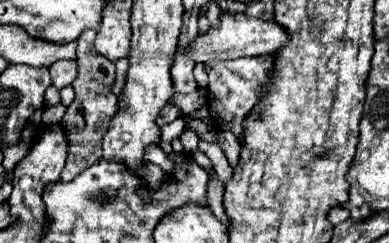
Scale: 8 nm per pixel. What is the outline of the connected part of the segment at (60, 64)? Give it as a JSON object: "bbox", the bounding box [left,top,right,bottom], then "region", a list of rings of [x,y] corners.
{"bbox":[50,61,76,89],"region":[[[56,61],[56,65],[50,67],[50,77],[56,89],[70,85],[76,77],[76,61]]]}

